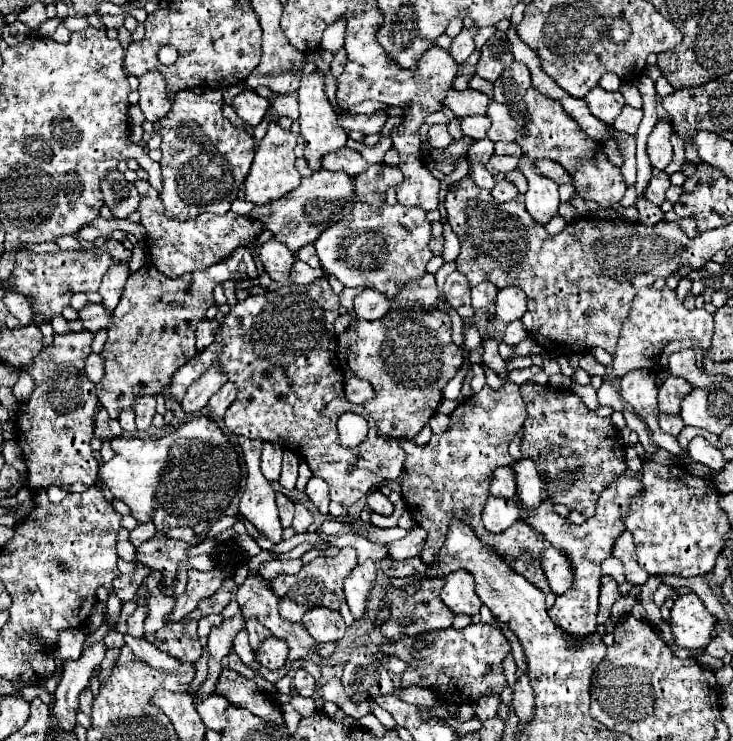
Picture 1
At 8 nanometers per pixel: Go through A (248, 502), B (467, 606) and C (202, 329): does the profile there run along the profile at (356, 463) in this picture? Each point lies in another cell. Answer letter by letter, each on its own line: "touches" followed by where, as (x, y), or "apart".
A: touches (249, 438)
B: apart
C: touches (212, 339)

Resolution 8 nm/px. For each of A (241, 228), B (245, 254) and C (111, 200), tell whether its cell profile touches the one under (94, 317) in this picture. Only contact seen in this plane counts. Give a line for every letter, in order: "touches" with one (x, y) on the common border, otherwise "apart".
A: apart
B: touches (115, 320)
C: apart

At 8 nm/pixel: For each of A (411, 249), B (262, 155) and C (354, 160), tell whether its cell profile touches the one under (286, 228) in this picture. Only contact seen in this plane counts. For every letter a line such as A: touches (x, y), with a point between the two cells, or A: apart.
A: touches (343, 215)
B: touches (281, 196)
C: touches (337, 172)

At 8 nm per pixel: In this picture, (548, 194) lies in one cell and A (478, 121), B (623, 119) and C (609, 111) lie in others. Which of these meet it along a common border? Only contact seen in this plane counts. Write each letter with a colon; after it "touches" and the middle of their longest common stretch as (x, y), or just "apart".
A: apart
B: apart
C: apart

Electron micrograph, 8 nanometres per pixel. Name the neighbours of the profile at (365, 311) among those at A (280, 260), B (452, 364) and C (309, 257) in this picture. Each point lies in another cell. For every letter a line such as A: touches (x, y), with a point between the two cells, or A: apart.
A: apart
B: touches (370, 320)
C: apart

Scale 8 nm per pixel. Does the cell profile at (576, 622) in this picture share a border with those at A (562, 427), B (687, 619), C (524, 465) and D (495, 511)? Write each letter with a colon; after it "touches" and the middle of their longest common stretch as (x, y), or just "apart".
A: touches (603, 490)
B: apart
C: touches (526, 506)
D: touches (517, 508)

